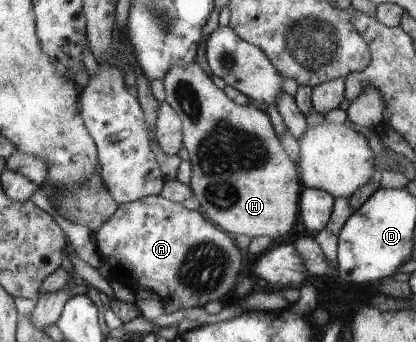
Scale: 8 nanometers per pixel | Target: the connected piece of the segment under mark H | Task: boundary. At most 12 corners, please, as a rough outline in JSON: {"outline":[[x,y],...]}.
{"outline":[[192,62],[162,79],[199,211],[286,236],[300,180],[266,112]]}

